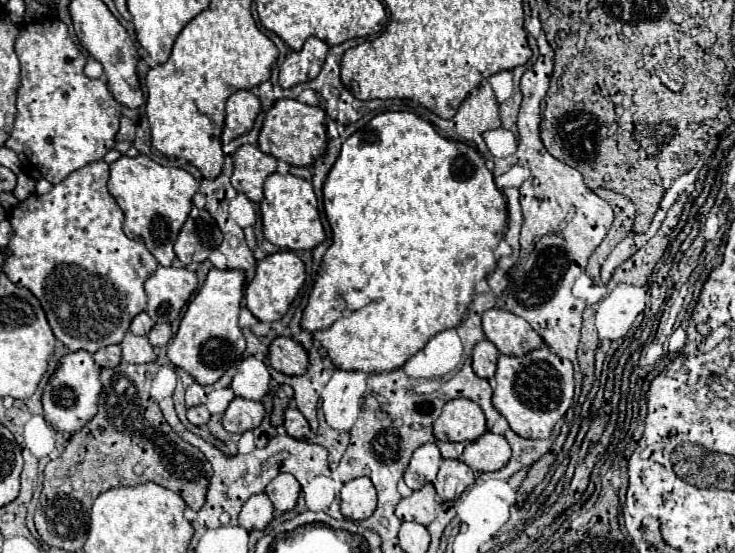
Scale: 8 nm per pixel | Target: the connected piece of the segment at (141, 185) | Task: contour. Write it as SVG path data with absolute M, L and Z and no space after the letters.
M123 155L115 163L111 163L107 187L109 193L115 197L117 205L121 207L121 211L125 213L123 223L125 235L129 239L141 241L163 267L169 267L171 261L175 259L173 253L175 237L191 211L191 197L197 193L199 181L185 169L163 167L145 155L137 157Z

